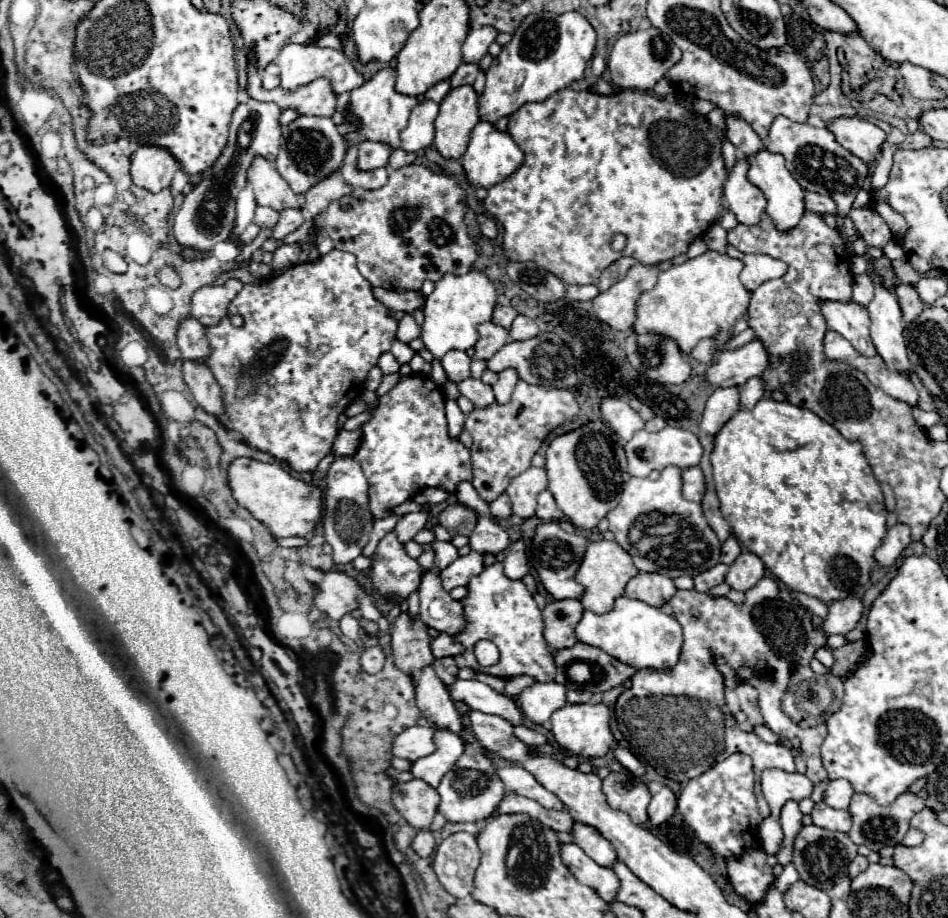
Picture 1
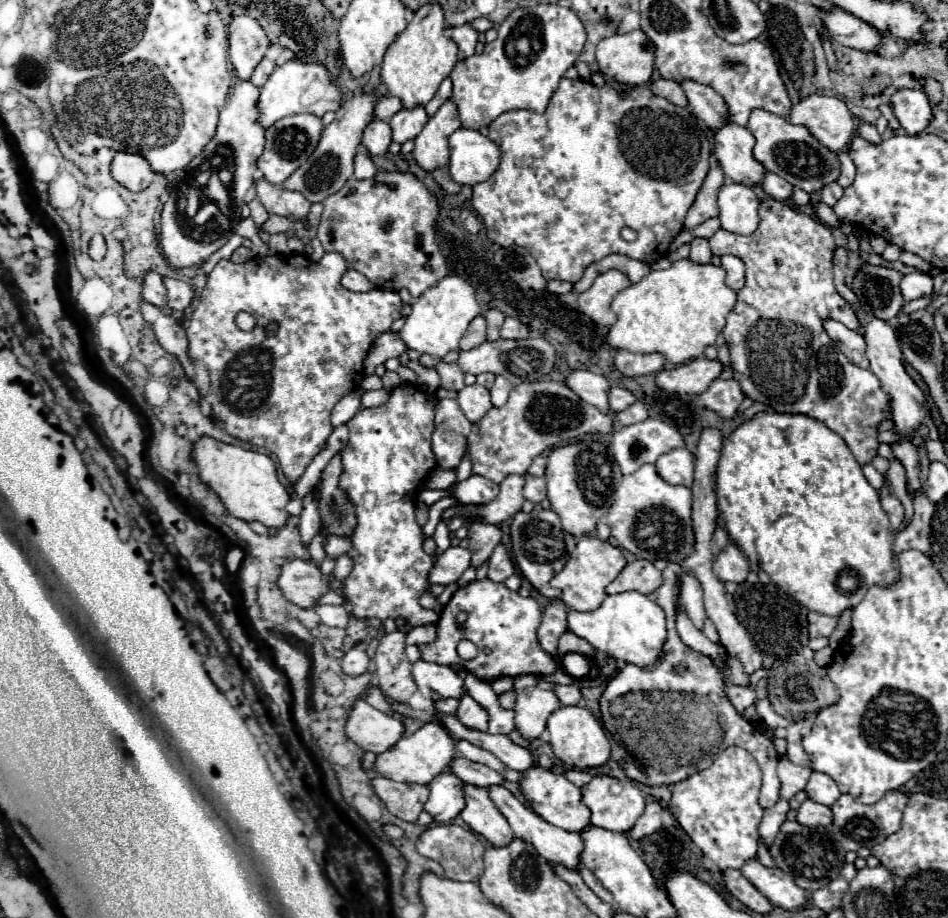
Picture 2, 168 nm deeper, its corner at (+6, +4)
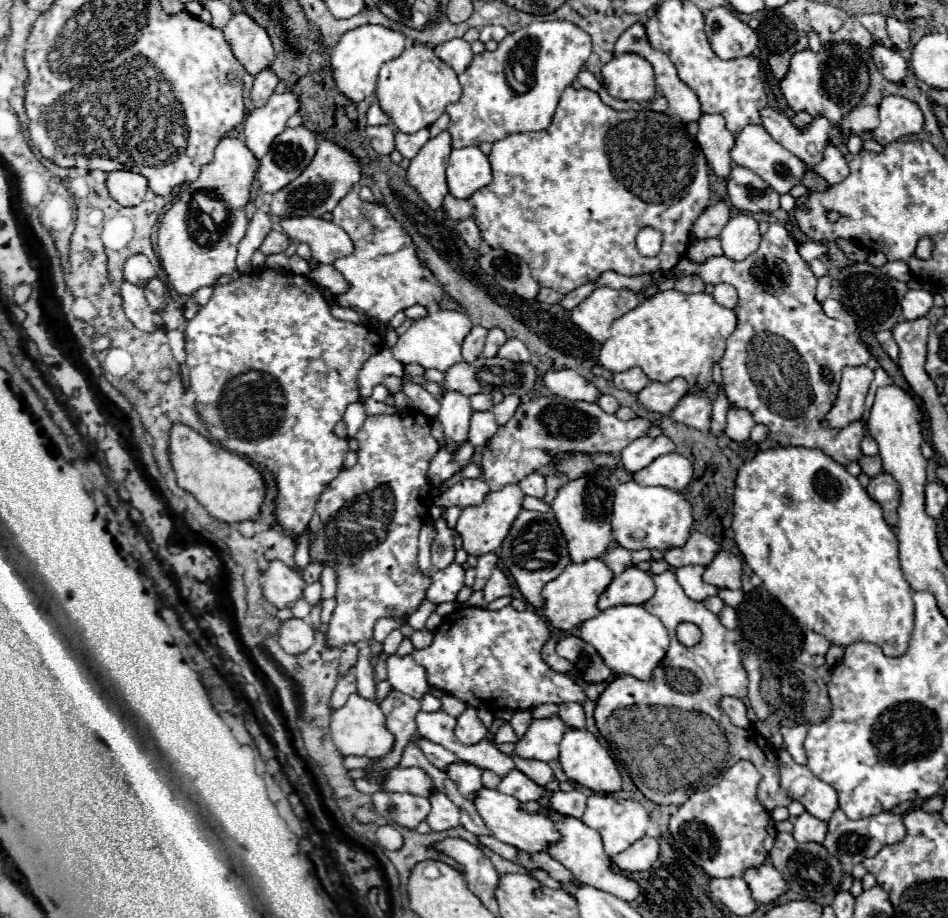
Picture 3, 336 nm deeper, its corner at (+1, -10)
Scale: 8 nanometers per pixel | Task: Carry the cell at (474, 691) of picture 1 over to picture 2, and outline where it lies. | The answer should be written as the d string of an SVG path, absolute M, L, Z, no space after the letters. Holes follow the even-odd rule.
M419 660L413 664L413 680L419 692L433 702L447 700L447 698L461 700L463 696L467 696L463 680L449 666L439 666Z

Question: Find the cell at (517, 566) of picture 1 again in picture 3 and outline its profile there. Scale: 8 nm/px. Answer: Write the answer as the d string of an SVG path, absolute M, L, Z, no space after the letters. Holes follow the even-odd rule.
M496 568L492 572L492 576L490 576L490 580L486 582L486 586L484 586L482 592L484 592L484 600L492 602L492 600L496 600L500 596L510 596L512 594L512 584L506 578L506 574Z

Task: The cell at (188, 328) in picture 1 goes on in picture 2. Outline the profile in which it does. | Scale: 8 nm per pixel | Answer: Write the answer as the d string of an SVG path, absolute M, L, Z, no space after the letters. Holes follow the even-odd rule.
M155 272L147 274L147 278L145 278L145 282L143 282L143 298L145 298L149 304L161 308L163 314L167 314L167 316L179 316L177 310L173 310L173 308L167 304L167 288L165 288L165 284L163 284L163 278L161 278L159 274L155 274Z

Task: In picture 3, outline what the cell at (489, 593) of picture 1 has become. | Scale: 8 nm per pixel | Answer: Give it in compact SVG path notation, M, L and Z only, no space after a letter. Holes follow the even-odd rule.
M462 606L452 616L446 616L442 626L434 632L434 640L428 648L420 648L412 652L412 658L426 670L426 680L432 688L444 690L464 704L476 710L500 712L504 708L510 710L532 710L540 704L564 704L564 702L578 702L586 700L586 692L578 686L568 674L554 672L540 656L542 646L548 642L550 630L546 620L542 620L532 610L514 610L506 606L498 612L486 608L470 608Z

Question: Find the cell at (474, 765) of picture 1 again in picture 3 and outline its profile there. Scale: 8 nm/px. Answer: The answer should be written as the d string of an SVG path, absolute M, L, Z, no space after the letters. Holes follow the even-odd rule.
M434 790L430 794L430 804L432 810L426 816L426 822L432 830L450 830L460 826L460 808L446 794Z

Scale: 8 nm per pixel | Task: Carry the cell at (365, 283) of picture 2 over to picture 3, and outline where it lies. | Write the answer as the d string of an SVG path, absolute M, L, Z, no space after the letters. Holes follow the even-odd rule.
M318 264L316 268L312 268L306 278L320 290L330 290L334 296L340 294L340 290L344 290L344 286L348 286L348 282L344 282L344 276L332 266L332 264Z

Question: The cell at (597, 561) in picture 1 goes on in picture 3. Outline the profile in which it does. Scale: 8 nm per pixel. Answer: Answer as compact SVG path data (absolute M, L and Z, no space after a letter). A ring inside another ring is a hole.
M600 558L582 562L582 564L570 564L558 578L550 580L542 590L544 618L550 622L552 628L560 632L570 632L578 628L584 620L600 614L596 602L598 602L598 596L608 588L608 582L612 582L612 578L614 578L612 570Z

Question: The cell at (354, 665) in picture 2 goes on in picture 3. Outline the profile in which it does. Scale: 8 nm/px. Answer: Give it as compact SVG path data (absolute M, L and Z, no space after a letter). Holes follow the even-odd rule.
M346 672L344 676L340 676L338 686L336 686L334 692L332 692L332 698L330 698L330 710L334 712L334 710L338 710L340 706L344 706L346 700L348 700L348 696L350 696L352 692L356 692L356 678L354 678L352 672Z

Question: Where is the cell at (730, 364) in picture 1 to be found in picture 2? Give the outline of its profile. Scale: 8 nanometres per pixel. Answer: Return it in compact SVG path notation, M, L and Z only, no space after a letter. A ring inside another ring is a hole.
M695 358L679 368L667 368L657 372L657 384L667 392L677 394L703 394L713 380L717 380L725 370L725 364L715 358Z

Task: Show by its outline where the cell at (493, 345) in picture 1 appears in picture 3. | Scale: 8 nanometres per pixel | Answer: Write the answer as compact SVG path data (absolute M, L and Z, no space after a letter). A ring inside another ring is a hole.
M474 326L468 332L468 336L464 338L464 344L462 344L462 358L464 358L464 362L474 362L482 354L484 340L486 340L486 330L482 326Z

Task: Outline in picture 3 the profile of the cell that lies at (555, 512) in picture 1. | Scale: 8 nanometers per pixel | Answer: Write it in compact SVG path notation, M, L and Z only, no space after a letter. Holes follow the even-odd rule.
M532 472L532 474L528 474L526 478L522 478L522 480L518 482L518 486L520 486L522 492L528 494L528 496L544 498L544 492L546 492L546 488L544 488L544 478L542 478L538 472Z

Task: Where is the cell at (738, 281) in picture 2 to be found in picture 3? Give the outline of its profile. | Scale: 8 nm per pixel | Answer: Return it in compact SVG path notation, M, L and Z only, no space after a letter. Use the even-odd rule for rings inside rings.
M718 284L718 286L714 286L712 296L714 296L714 300L716 300L720 306L724 306L724 308L734 308L736 302L738 302L736 288L734 288L734 286L728 286L728 284Z

